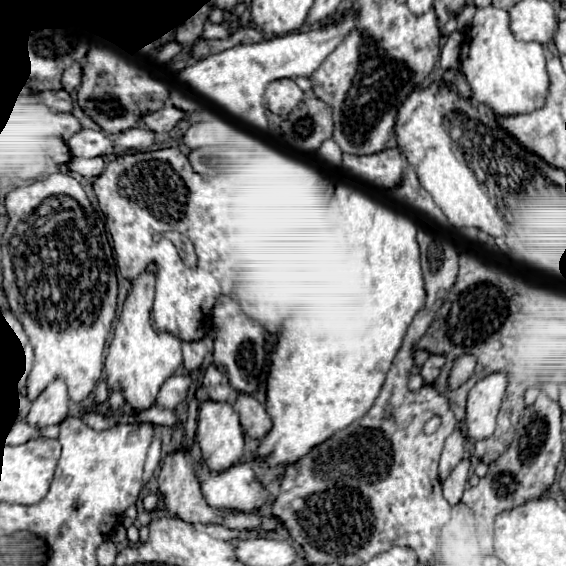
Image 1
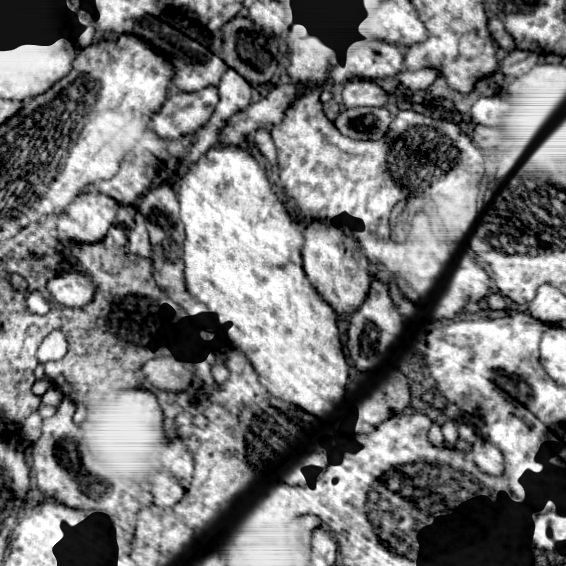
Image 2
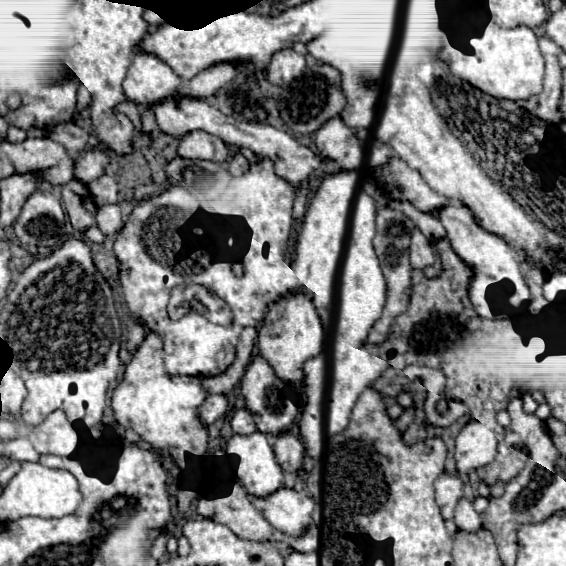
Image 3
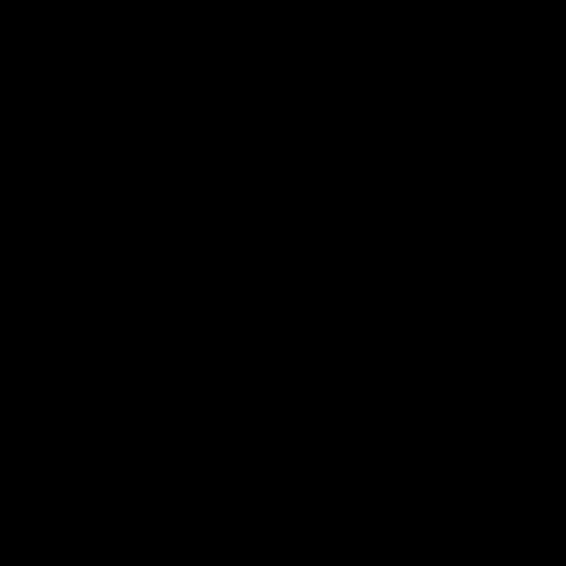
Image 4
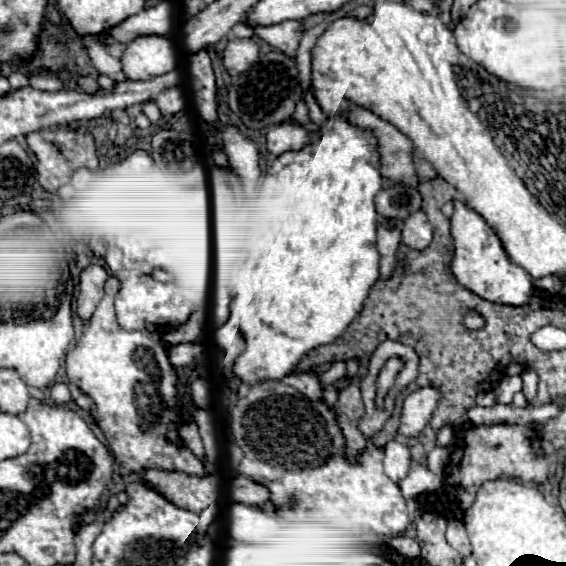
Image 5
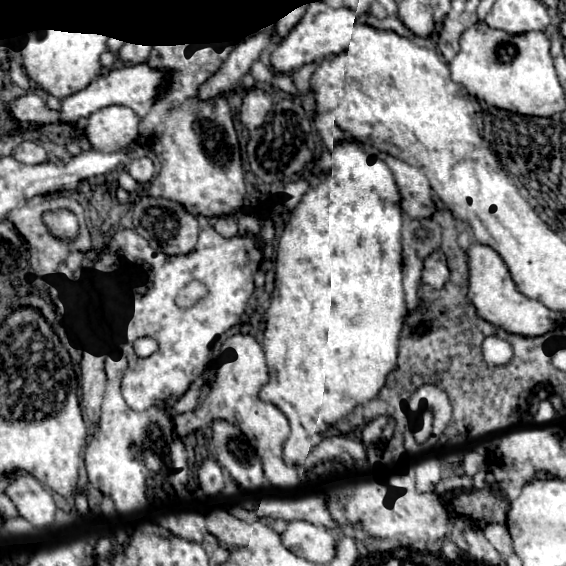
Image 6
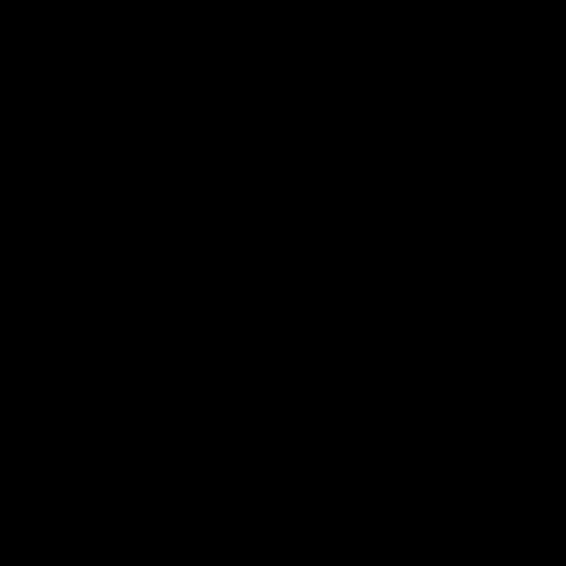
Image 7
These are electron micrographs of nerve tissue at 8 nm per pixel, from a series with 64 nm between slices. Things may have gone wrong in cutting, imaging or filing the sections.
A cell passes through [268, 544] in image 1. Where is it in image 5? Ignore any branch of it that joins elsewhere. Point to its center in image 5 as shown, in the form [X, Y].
[242, 522]

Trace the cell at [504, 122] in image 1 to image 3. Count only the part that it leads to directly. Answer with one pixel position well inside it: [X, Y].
[547, 106]

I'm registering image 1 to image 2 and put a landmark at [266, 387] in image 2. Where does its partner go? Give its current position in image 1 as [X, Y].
[364, 409]

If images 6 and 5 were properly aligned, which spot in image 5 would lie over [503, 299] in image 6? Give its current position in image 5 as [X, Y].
[485, 270]

